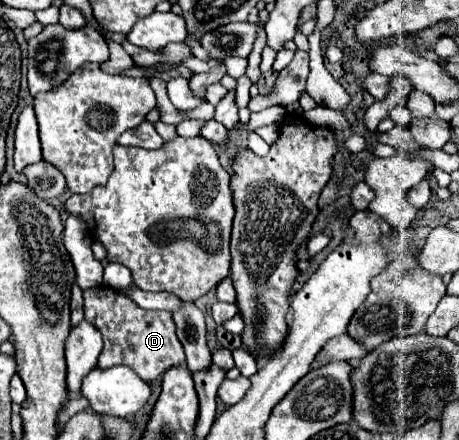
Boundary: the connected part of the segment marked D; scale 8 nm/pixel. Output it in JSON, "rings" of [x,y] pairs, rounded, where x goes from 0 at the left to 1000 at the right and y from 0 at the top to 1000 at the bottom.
{"rings":[[[211,650],[181,664],[183,725],[222,759],[224,800],[211,832],[233,841],[255,827],[285,832],[312,864],[329,868],[364,836],[403,827],[399,782],[381,759],[381,732],[368,709],[312,705],[281,673],[251,664],[242,650]]]}

